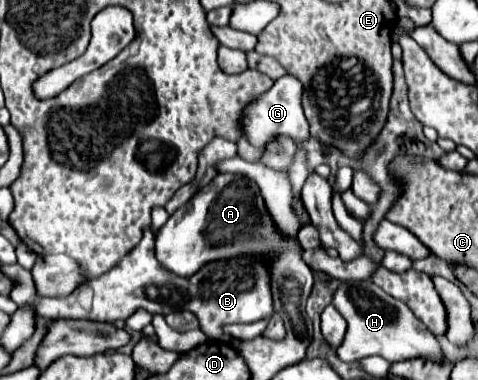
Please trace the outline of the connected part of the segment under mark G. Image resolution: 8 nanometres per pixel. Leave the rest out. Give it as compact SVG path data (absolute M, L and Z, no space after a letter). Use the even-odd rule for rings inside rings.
M284 74L278 80L274 80L270 90L266 90L264 94L260 94L252 102L248 102L246 108L242 110L242 118L240 118L242 136L260 150L264 150L274 138L280 138L280 136L294 138L296 144L306 142L310 138L310 134L308 134L308 122L302 112L300 96L302 96L302 84L294 76Z

